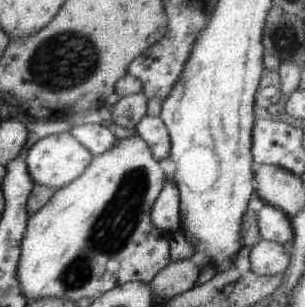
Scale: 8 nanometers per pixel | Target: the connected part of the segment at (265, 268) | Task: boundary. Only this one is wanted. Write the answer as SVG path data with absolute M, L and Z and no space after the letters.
M259 239L249 252L249 270L258 276L270 276L288 266L289 256L281 244Z

